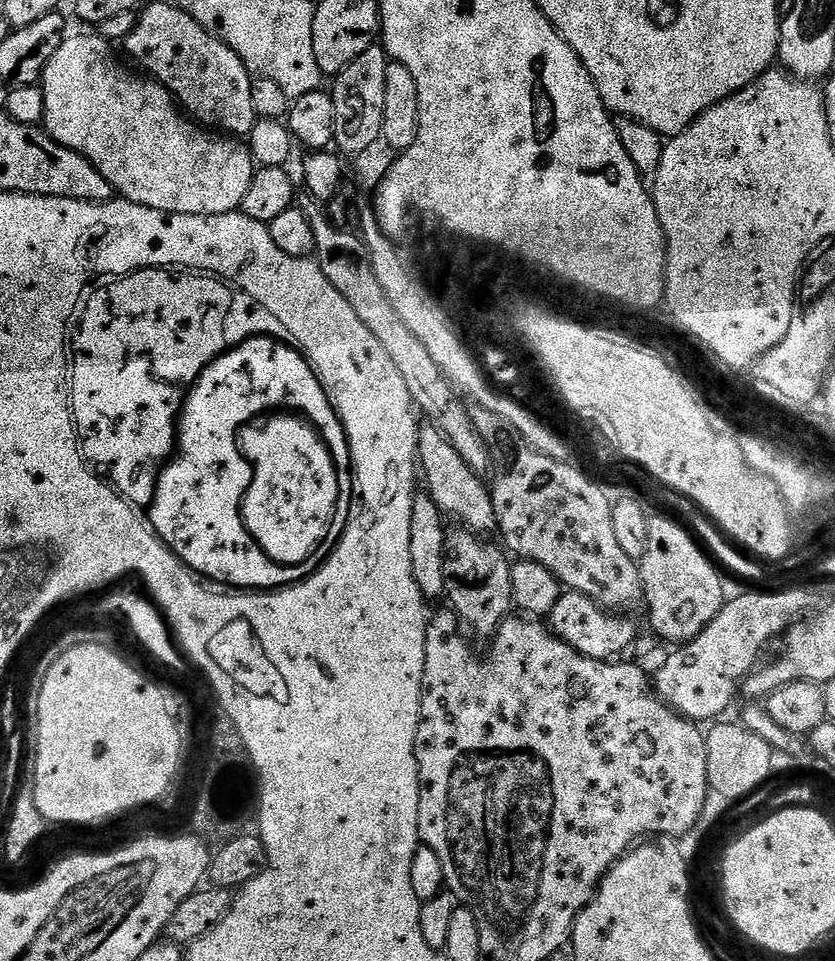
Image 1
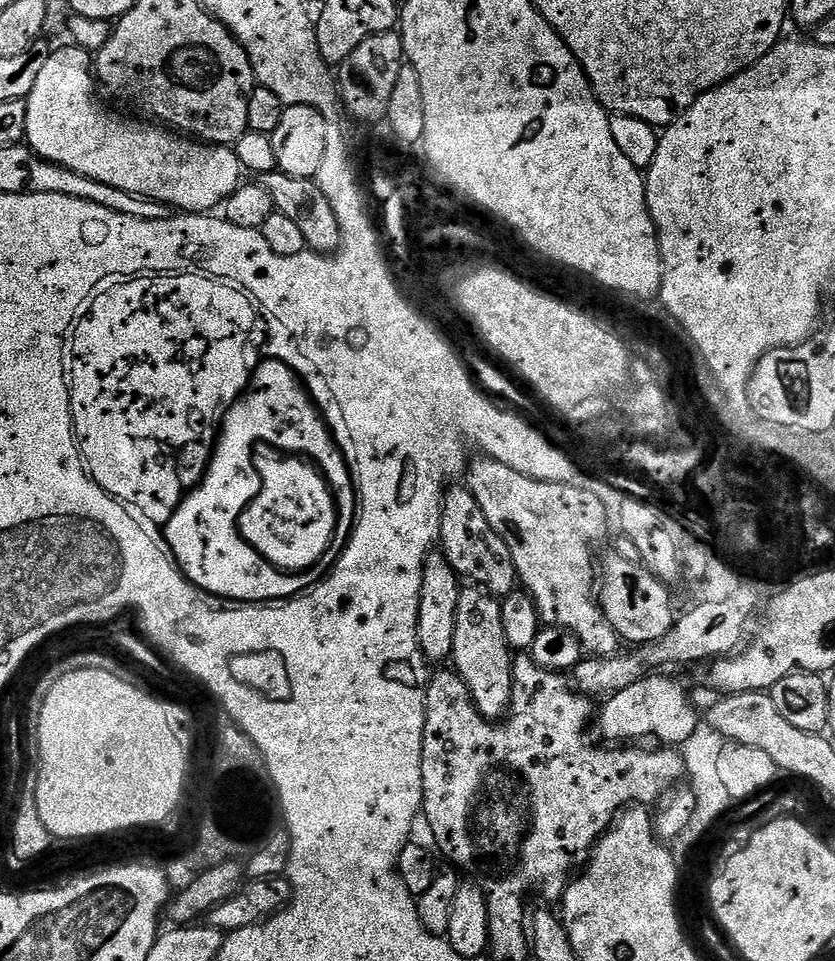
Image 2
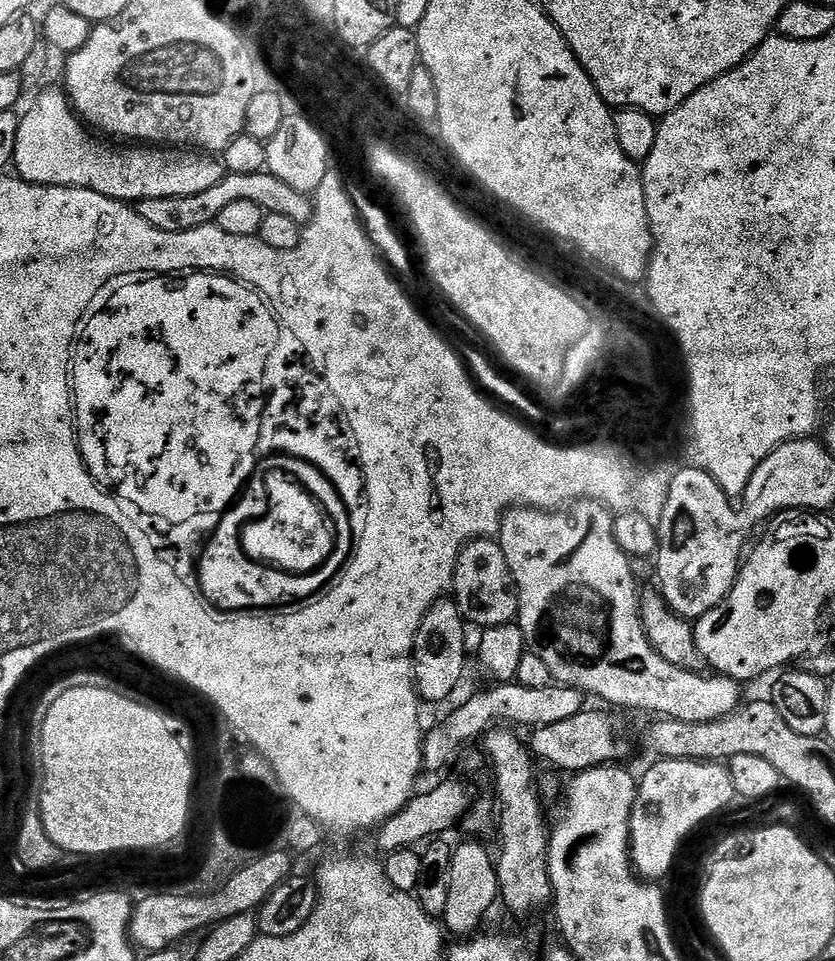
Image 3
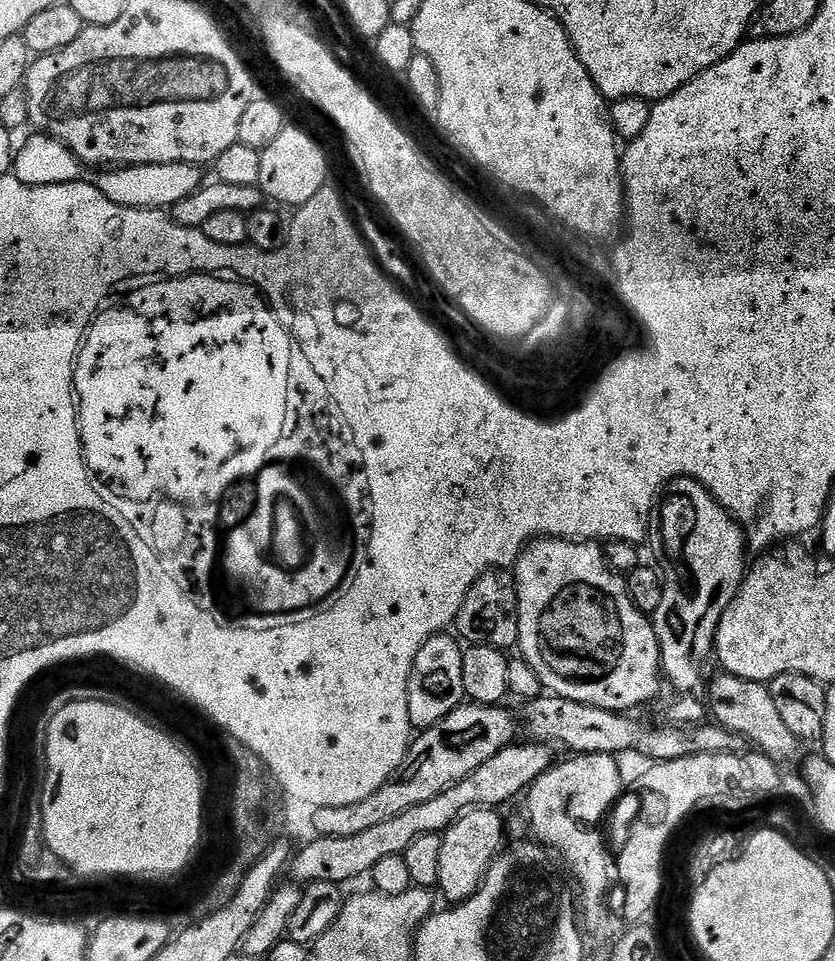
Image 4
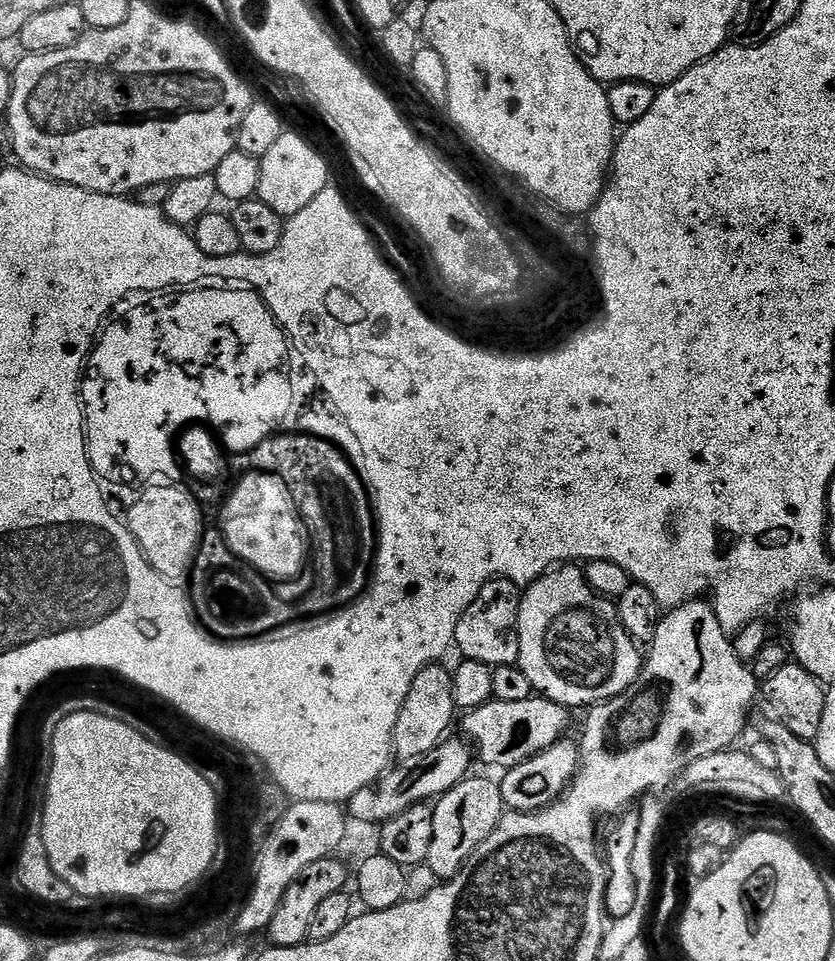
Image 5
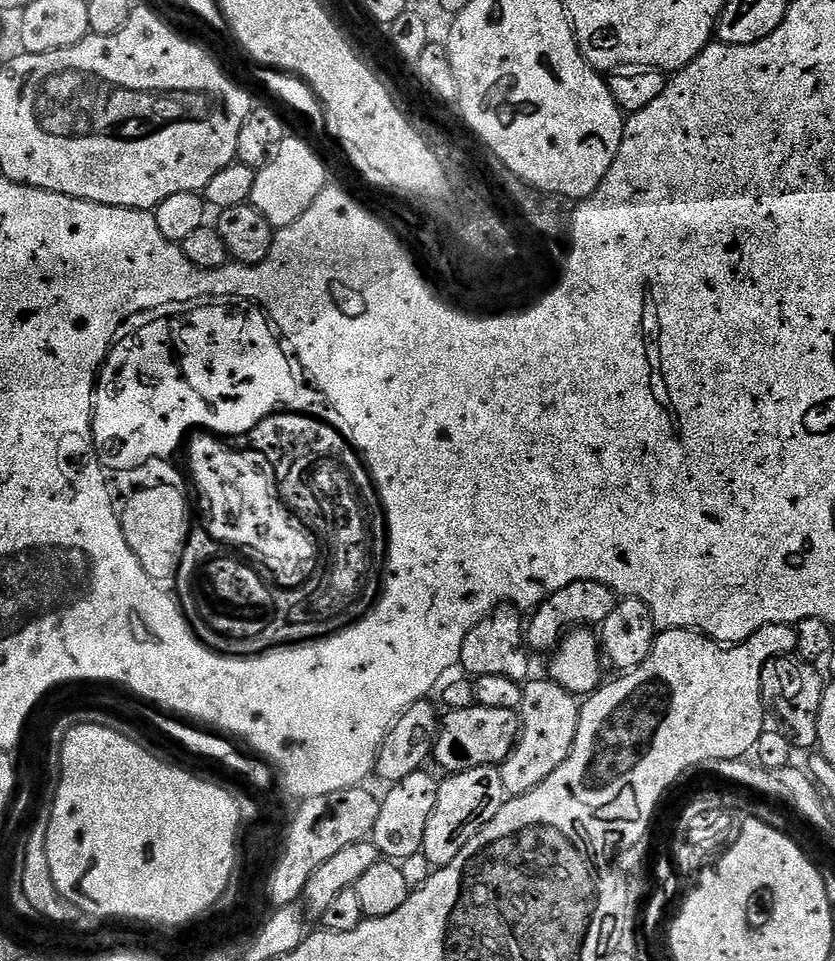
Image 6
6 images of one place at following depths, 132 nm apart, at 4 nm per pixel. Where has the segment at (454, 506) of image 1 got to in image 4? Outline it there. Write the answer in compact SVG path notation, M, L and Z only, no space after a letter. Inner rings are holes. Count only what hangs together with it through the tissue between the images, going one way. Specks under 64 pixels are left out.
M507 568L483 572L466 594L466 602L462 602L462 610L456 616L454 628L465 645L515 649L520 642L520 603L515 575Z

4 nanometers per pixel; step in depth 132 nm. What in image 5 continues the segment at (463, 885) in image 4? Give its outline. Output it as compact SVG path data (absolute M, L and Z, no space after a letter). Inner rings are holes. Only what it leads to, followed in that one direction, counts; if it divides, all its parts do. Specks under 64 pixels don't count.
M469 775L467 780L458 782L445 796L435 801L434 842L430 842L430 854L426 861L427 871L434 873L437 881L451 880L456 876L464 863L471 858L474 850L498 826L506 814L506 805L500 793L499 783L495 779L487 780L484 776Z

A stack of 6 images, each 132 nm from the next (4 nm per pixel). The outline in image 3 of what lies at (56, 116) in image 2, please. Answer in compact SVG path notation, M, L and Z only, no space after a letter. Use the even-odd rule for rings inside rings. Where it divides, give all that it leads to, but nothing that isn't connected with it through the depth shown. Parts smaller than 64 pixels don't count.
M44 90L36 98L37 100L32 104L32 109L20 116L18 146L16 147L16 158L14 161L15 175L28 184L45 184L47 188L89 188L111 200L135 202L137 200L145 200L146 198L178 198L186 194L202 194L202 190L210 190L210 186L218 186L218 182L226 174L223 163L215 155L205 154L200 150L177 150L172 146L120 146L124 148L111 148L108 144L99 144L98 141L92 140L91 134L93 135L93 133L85 127L80 117L76 115L67 95L63 91L46 92Z

